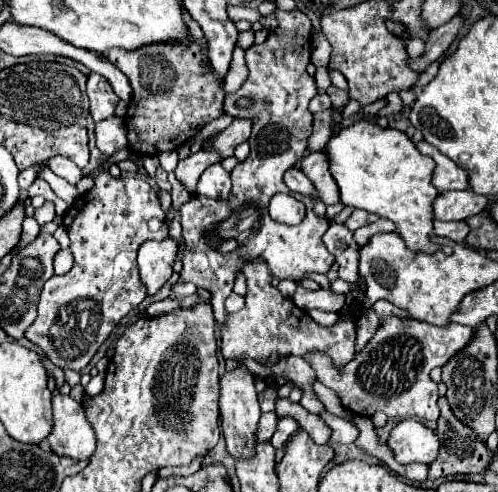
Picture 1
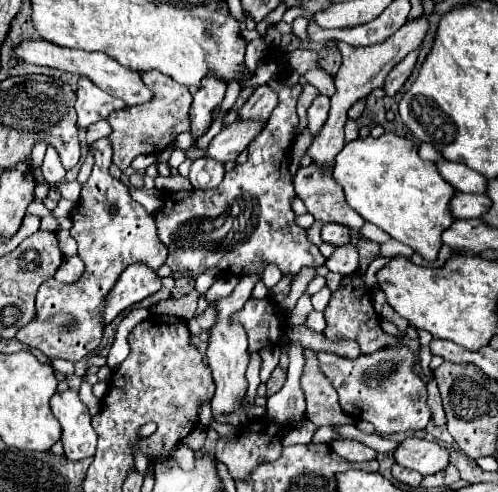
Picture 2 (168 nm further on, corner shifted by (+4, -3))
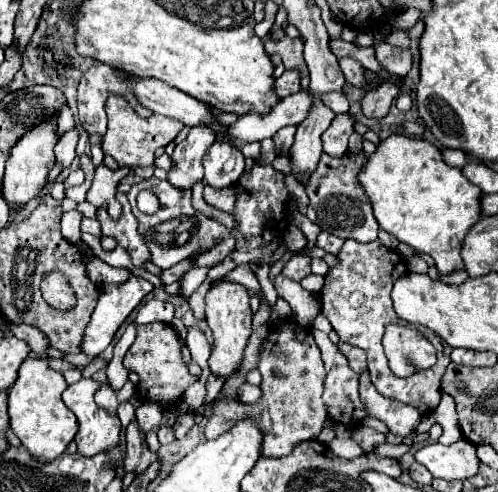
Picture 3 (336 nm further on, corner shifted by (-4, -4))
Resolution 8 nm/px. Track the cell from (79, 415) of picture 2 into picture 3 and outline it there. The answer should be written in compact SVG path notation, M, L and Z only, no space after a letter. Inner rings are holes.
M82 378L62 394L64 404L78 418L78 434L74 436L74 442L82 456L96 456L120 440L120 420L108 416L94 402L98 386L100 384L92 378Z

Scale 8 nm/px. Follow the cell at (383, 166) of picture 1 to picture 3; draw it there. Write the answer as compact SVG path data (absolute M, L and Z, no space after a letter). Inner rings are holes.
M392 134L368 156L364 170L358 174L358 184L368 194L382 230L414 250L430 254L440 274L464 268L460 246L472 224L480 220L482 192L462 176L460 168L444 164L436 146L426 140Z

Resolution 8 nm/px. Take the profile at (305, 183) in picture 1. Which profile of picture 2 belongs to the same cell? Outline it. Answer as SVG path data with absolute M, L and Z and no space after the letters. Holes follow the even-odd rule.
M312 163L298 169L294 189L314 219L322 223L338 223L352 231L358 231L364 225L364 219L346 203L344 191L332 177L332 167L324 169L324 165Z

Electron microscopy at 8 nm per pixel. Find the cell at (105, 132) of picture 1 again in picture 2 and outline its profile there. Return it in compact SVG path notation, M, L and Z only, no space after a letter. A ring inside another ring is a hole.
M100 139L92 145L92 153L94 153L94 169L90 179L84 183L82 187L82 195L80 201L76 203L78 207L74 207L74 211L70 213L72 219L72 229L70 235L78 241L78 257L84 261L86 271L82 275L80 281L66 285L66 283L58 283L56 279L48 279L40 285L38 289L38 297L36 297L36 319L32 323L28 323L26 327L22 327L16 333L16 339L24 345L30 345L34 349L40 349L46 357L60 357L60 359L68 359L72 363L80 361L82 357L86 357L88 353L92 353L102 339L104 333L104 325L100 321L100 313L104 311L104 297L106 293L110 293L112 285L118 281L120 273L134 263L164 263L168 257L168 249L164 249L164 245L160 245L158 237L156 237L156 223L152 221L152 215L136 201L132 201L130 197L130 189L120 181L114 179L108 173L108 167L112 163L112 147L108 145L108 139ZM116 205L118 213L110 215L108 207Z

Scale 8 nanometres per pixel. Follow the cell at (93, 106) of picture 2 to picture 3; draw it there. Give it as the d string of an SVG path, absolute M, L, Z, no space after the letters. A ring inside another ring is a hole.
M94 64L84 72L78 86L78 112L82 128L88 134L104 134L106 132L106 110L104 104L110 94L120 94L140 116L148 118L152 112L140 106L136 96L124 82L114 74L114 70L106 64Z

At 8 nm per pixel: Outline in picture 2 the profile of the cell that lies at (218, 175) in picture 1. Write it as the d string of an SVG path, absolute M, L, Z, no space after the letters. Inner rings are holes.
M210 157L194 159L188 177L194 189L216 189L216 185L224 179L224 165Z

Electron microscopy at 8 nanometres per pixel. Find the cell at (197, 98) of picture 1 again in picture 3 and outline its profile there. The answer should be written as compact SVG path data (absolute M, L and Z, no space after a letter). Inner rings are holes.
M119 95L109 96L106 102L106 114L108 114L108 130L104 134L102 152L110 154L120 166L130 170L134 170L136 166L140 168L154 166L154 152L170 144L178 136L178 132L184 128L182 122L176 122L174 118L164 115L155 114L150 118L140 118Z

